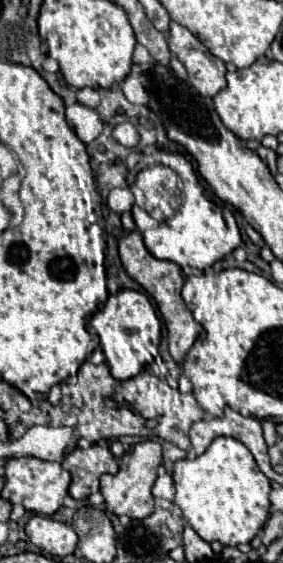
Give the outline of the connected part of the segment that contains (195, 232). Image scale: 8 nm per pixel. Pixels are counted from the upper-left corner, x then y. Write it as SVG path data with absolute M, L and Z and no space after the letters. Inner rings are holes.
M157 150L153 156L143 156L143 160L137 166L141 170L141 168L147 168L151 164L165 164L165 166L169 166L171 170L175 170L179 174L179 178L185 184L185 198L183 198L181 210L177 214L173 214L171 218L163 220L163 222L151 220L139 206L133 208L133 216L135 216L137 228L141 230L141 234L145 238L147 250L155 258L171 260L171 262L179 264L181 268L189 266L189 268L203 270L203 268L213 266L215 262L223 260L227 254L231 254L235 248L241 246L241 234L229 234L229 228L227 228L225 218L221 214L221 208L205 196L203 186L197 180L197 174L195 174L193 166L191 166L191 162L183 154Z

